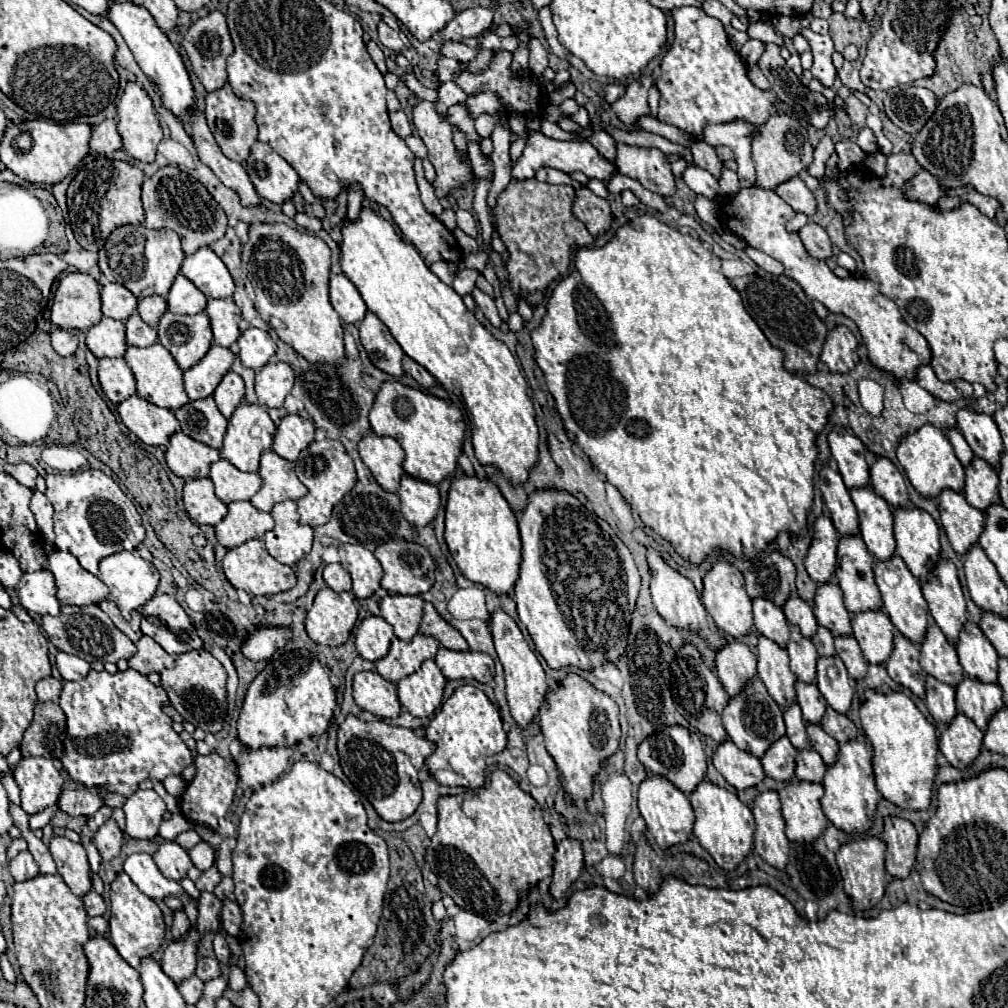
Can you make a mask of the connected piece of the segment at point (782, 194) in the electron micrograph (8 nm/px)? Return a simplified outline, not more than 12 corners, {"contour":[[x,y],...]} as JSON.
{"contour":[[799,176],[779,184],[775,194],[795,212],[813,216],[811,190]]}

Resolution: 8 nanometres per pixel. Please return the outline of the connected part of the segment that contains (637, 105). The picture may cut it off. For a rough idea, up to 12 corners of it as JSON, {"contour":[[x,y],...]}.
{"contour":[[639,76],[611,108],[631,126],[649,114],[647,92],[655,78]]}

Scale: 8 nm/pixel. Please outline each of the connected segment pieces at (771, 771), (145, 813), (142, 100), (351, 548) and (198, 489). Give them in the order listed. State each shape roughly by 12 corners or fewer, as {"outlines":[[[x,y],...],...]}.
{"outlines":[[[779,738],[761,756],[763,770],[777,782],[795,772],[795,746]],[[137,790],[123,806],[125,832],[155,838],[165,802],[155,790]],[[129,82],[117,104],[123,148],[153,162],[163,138],[153,98]],[[341,544],[353,594],[369,598],[383,578],[379,560],[361,544]],[[209,478],[185,482],[187,514],[215,526],[227,516],[227,504],[215,496]]]}

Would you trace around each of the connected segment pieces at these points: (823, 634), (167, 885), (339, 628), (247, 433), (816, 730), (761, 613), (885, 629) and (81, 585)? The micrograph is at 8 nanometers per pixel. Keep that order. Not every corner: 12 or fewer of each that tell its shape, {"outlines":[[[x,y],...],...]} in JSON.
{"outlines":[[[823,626],[813,636],[819,656],[835,654],[833,634]],[[131,854],[123,872],[153,900],[181,896],[179,882],[155,866],[151,854]],[[321,588],[305,630],[321,646],[347,642],[357,622],[351,592]],[[263,406],[229,418],[221,458],[257,472],[277,426]],[[807,722],[809,746],[833,764],[839,750],[837,740],[819,724]],[[755,598],[759,634],[785,646],[789,624],[771,600]],[[883,610],[853,614],[853,636],[871,664],[893,650]],[[53,550],[49,570],[61,604],[89,606],[109,588],[71,552]]]}

